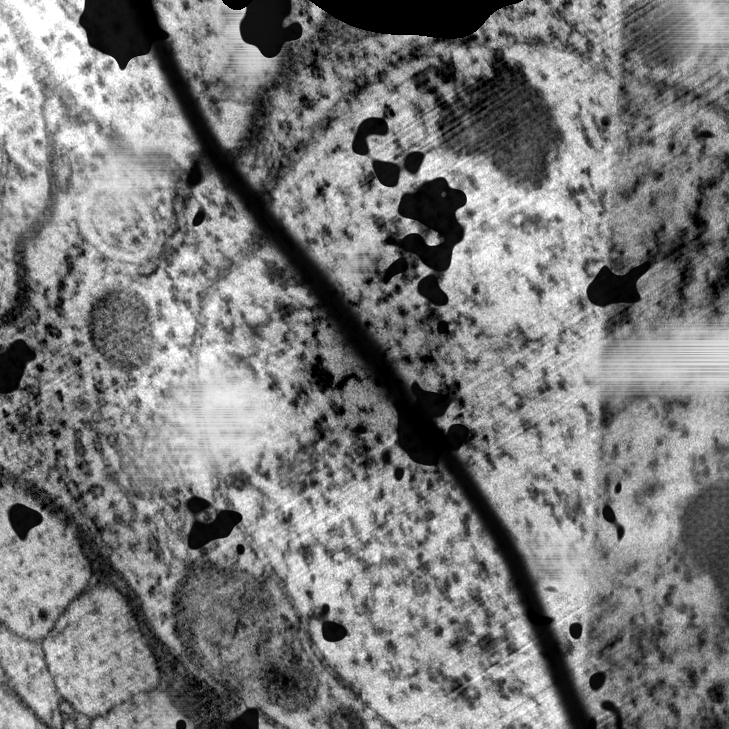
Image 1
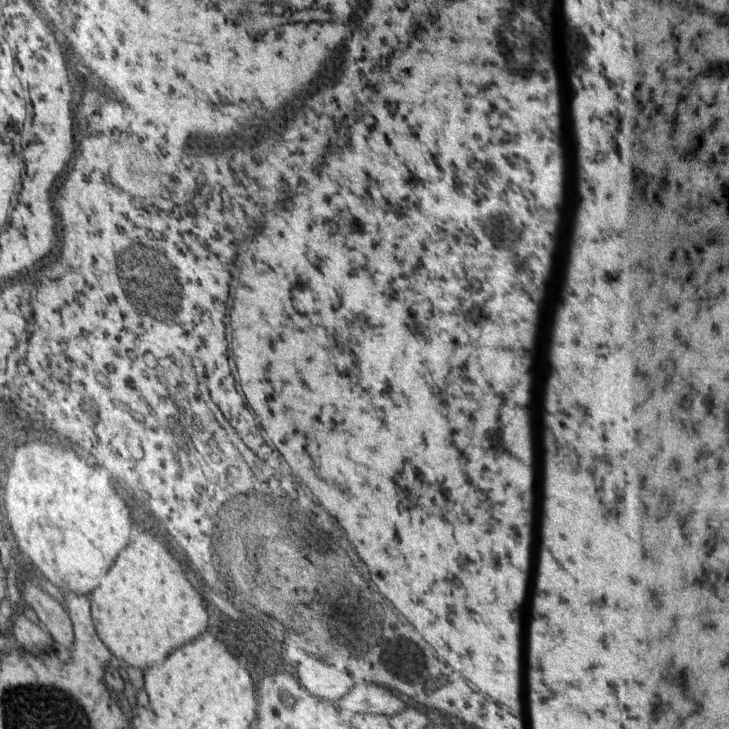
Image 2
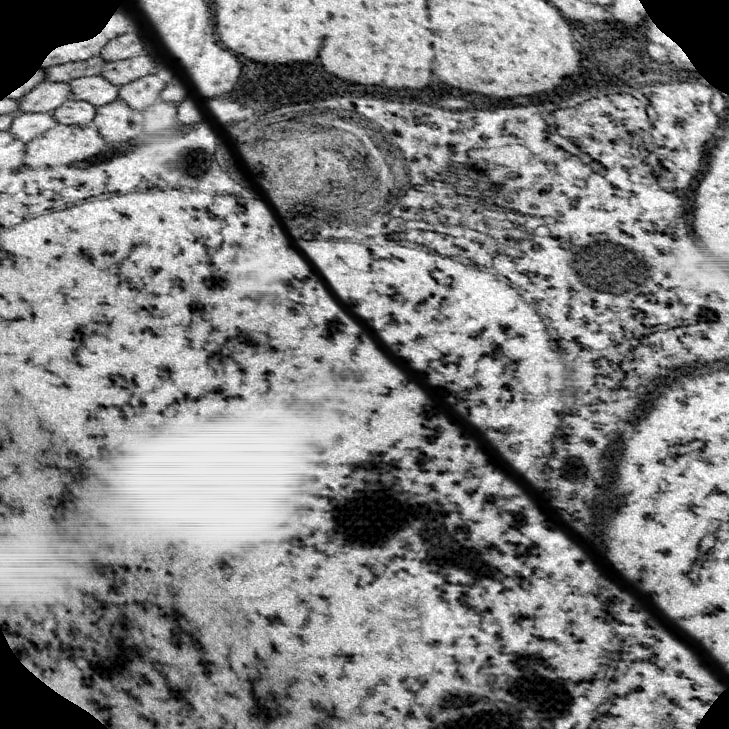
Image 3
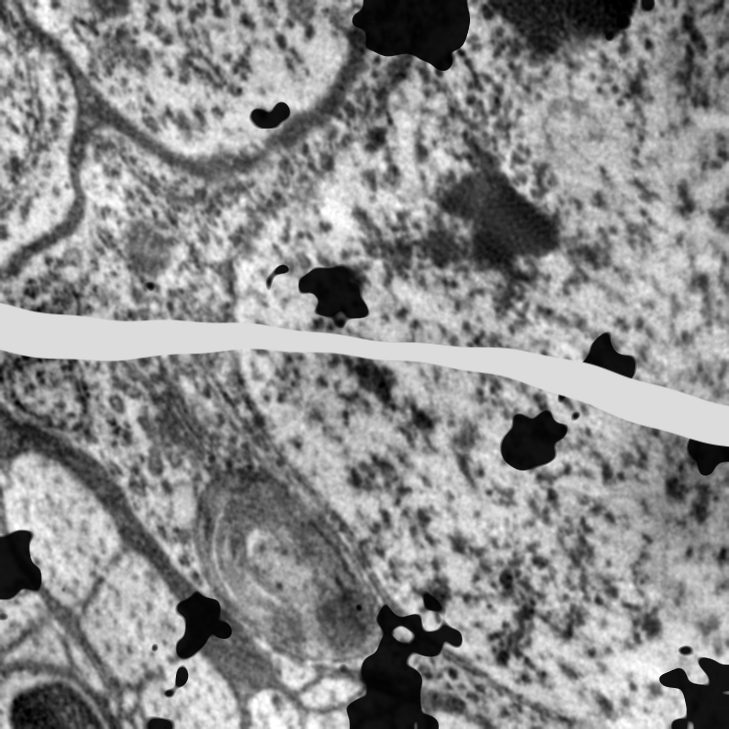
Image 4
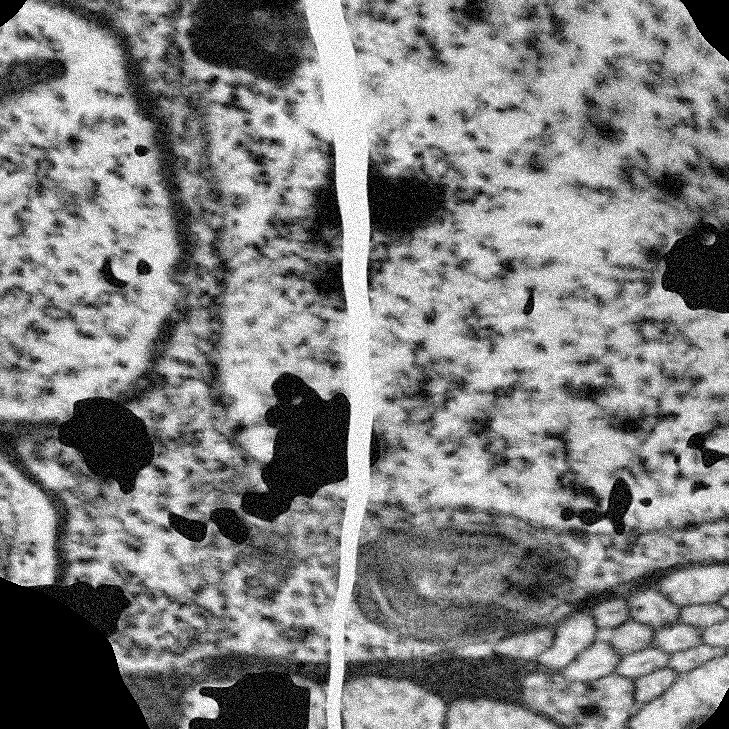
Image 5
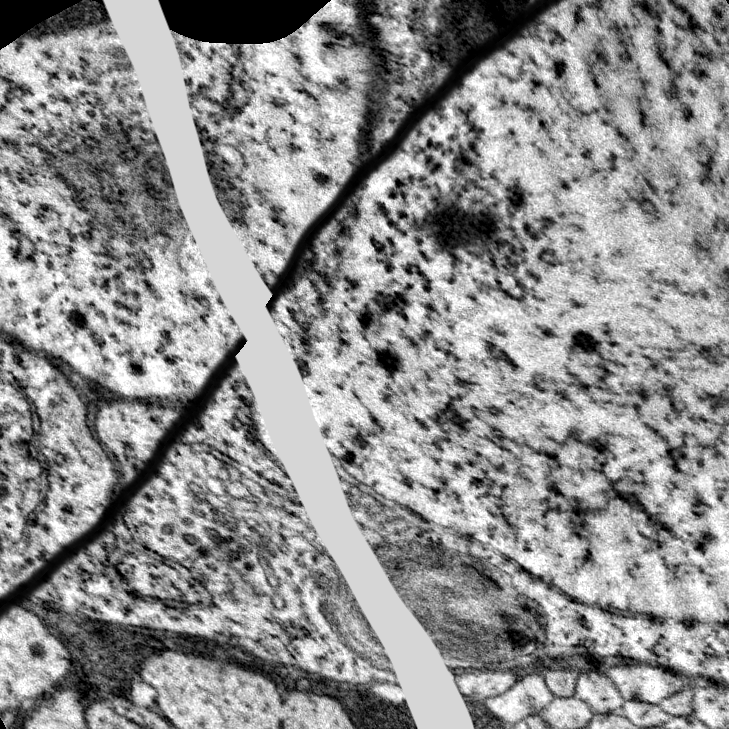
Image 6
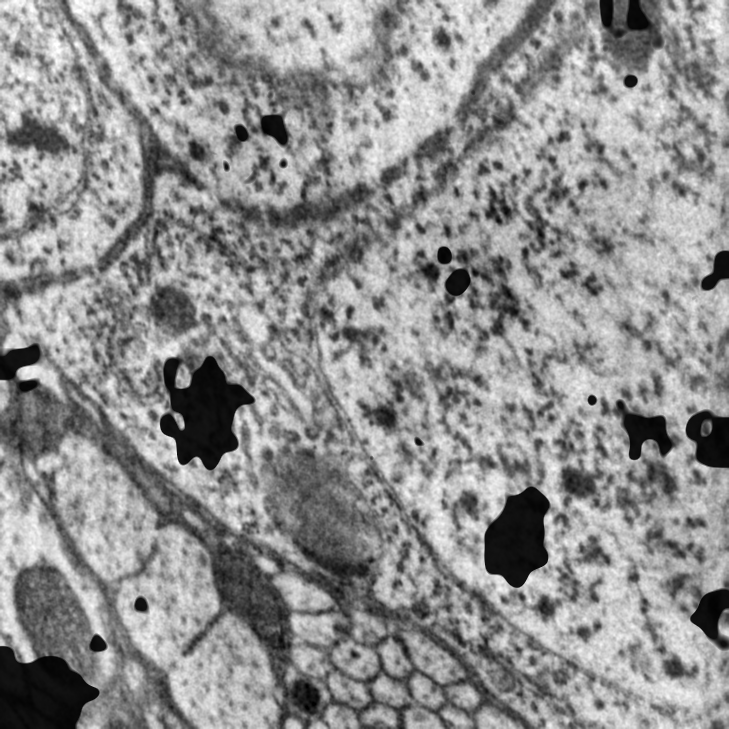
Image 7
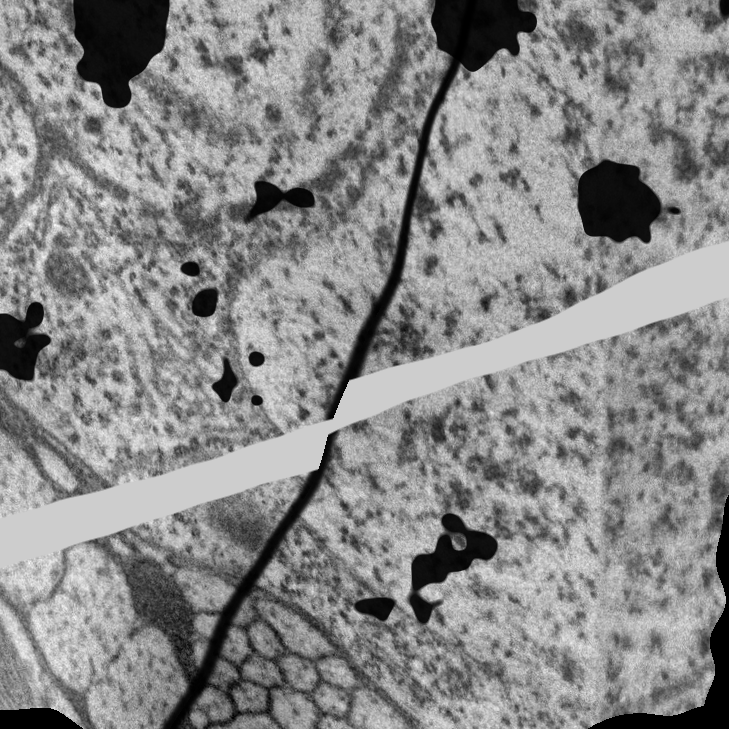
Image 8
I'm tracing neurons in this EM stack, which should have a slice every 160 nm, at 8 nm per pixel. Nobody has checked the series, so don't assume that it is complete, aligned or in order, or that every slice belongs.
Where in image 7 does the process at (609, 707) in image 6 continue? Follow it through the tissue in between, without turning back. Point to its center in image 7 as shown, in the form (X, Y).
(395, 662)

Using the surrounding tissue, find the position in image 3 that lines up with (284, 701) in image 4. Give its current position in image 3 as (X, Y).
(208, 82)

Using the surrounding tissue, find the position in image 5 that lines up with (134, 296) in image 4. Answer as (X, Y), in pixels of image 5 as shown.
(160, 525)

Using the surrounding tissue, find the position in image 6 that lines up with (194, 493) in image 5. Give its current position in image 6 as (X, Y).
(190, 457)

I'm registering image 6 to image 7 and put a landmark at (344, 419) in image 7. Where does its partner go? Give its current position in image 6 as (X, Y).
(415, 512)

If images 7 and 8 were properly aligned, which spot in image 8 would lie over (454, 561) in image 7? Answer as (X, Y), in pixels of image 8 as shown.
(338, 551)

